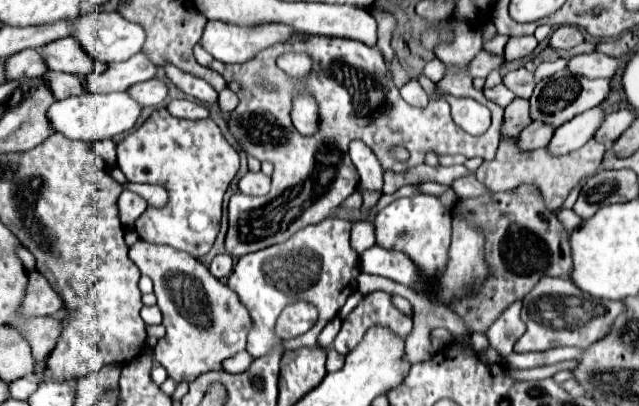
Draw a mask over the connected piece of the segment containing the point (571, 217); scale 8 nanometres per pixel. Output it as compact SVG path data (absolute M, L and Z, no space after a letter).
M563 209L558 213L557 217L559 217L559 221L565 225L567 231L573 231L573 229L581 223L581 219L573 213L573 209Z

